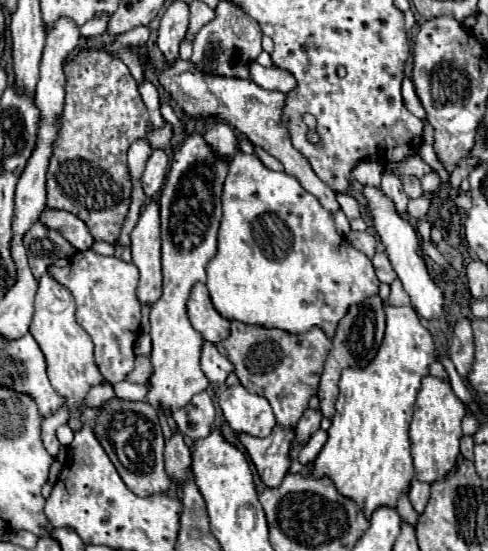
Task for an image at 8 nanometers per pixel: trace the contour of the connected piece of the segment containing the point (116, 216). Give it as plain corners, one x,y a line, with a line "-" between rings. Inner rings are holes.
83,48
73,54
65,66
65,106
59,116
59,130
53,142
53,154
49,158
47,168
47,208
51,210
67,210
77,218
89,224
95,240
103,240
109,244
117,244
123,222
131,204
131,180
127,168
127,150
135,140
145,138
151,148
169,148
173,126
165,124
161,128
153,128
149,124
149,112
141,100
137,84
129,72
129,68
119,60
109,56
107,52
95,48

